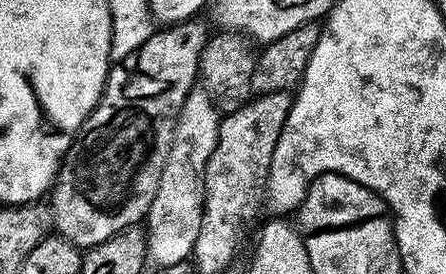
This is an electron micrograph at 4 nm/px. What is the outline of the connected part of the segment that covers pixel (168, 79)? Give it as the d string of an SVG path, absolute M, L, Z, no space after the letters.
M198 17L185 19L182 23L171 23L155 30L136 53L117 60L106 75L102 96L88 120L90 128L81 136L77 148L78 160L70 172L67 170L57 180L52 191L54 231L72 241L79 249L100 245L126 227L141 224L149 215L168 161L168 153L172 149L172 137L180 109L200 79L198 62L208 38L207 24L202 24L200 20Z

